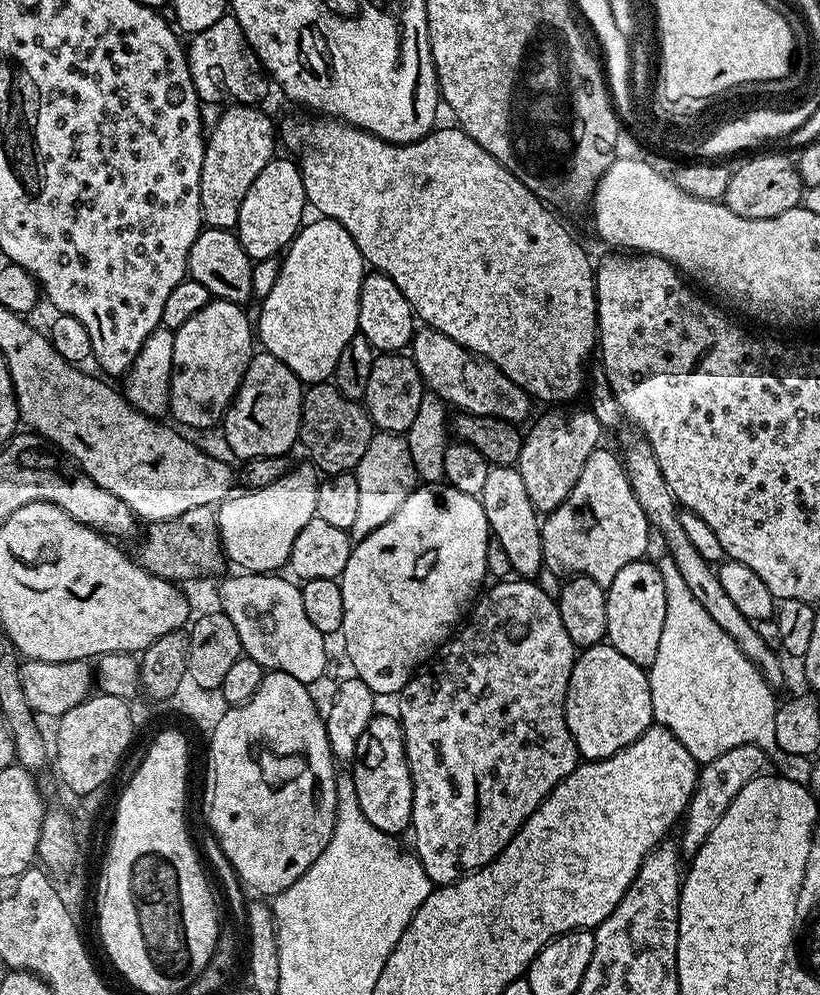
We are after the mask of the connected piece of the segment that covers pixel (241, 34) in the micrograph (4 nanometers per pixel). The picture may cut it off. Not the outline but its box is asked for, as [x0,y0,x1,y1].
[188,15,269,105]

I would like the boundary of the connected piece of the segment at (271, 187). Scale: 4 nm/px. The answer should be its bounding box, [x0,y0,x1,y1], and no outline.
[234,158,305,262]

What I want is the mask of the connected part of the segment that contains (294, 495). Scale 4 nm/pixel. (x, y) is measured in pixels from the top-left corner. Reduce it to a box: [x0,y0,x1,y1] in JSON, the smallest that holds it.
[216,462,318,573]

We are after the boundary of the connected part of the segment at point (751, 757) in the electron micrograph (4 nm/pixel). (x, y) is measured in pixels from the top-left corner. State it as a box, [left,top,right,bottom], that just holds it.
[678,744,766,858]

